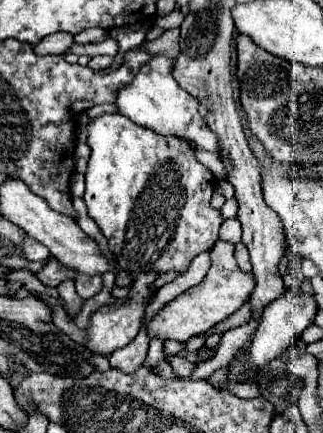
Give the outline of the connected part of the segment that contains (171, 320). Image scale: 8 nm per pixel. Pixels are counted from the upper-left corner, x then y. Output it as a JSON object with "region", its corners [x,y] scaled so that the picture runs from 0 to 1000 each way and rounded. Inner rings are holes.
{"region":[[[669,557],[669,566],[650,575],[650,598],[656,598],[656,617],[644,635],[625,644],[625,654],[582,667],[576,677],[545,686],[533,700],[508,704],[477,727],[477,737],[452,751],[464,783],[495,783],[495,788],[533,783],[533,788],[570,792],[588,778],[619,774],[644,764],[650,755],[663,755],[669,746],[693,741],[706,727],[737,718],[755,704],[755,695],[774,686],[793,649],[780,635],[762,635],[755,626],[743,626],[743,617],[731,612],[724,566],[700,557]]]}

